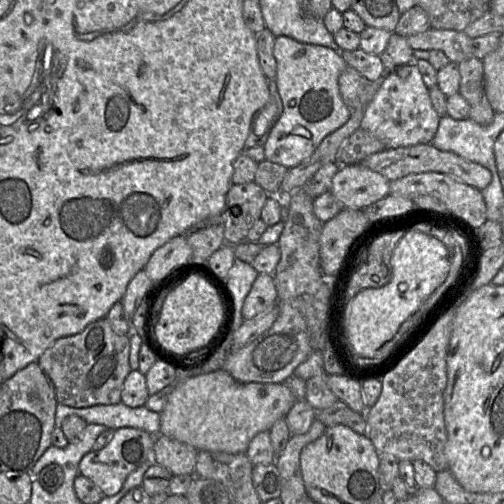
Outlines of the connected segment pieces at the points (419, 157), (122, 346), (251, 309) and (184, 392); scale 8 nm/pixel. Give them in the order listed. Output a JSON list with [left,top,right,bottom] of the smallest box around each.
[[361,143,492,191],[37,316,132,408],[241,274,278,320],[159,370,296,454]]

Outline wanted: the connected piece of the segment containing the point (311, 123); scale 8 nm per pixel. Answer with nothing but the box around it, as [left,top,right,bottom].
[265,36,351,169]

